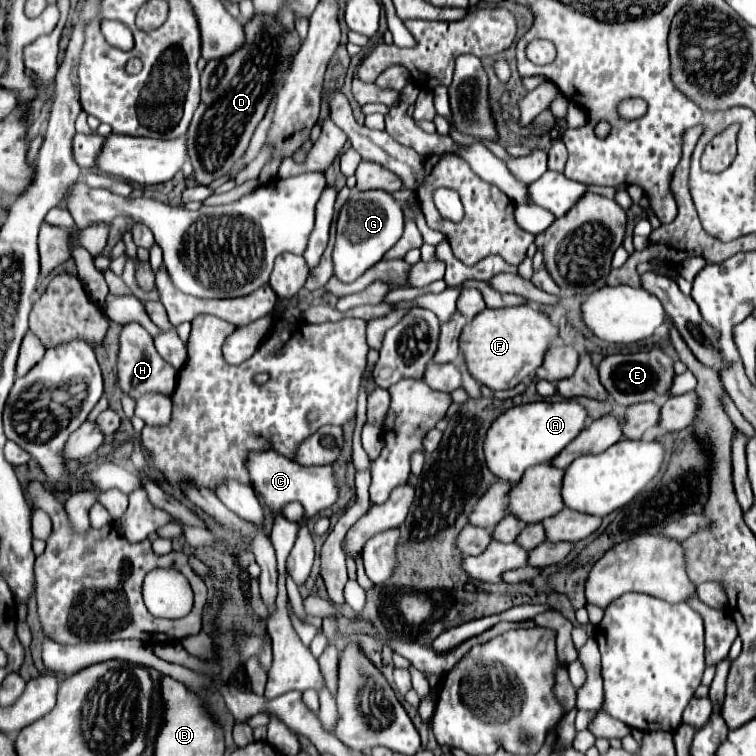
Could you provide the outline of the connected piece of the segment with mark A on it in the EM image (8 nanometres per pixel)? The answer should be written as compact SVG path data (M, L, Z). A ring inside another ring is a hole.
M537 401L537 403L525 403L511 407L495 423L491 425L491 431L487 431L485 439L485 459L491 471L515 485L521 481L523 473L539 463L553 461L587 425L587 409L575 401Z

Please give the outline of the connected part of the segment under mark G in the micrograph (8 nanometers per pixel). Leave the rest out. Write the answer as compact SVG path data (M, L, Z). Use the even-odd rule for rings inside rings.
M351 191L349 201L341 207L337 219L337 241L333 249L333 275L351 283L361 277L369 267L381 261L381 257L399 241L403 233L403 211L401 205L385 191Z

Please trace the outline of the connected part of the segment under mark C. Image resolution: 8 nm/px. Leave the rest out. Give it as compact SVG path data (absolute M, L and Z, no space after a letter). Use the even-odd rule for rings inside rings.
M255 453L251 455L249 463L247 463L247 469L249 469L249 475L255 483L255 489L257 493L263 497L263 501L267 503L269 509L273 511L279 511L283 505L287 503L301 503L303 509L305 509L305 523L315 517L319 511L323 509L329 509L337 503L339 499L339 485L337 485L337 479L335 479L335 471L331 465L323 465L323 467L303 467L299 465L297 461L291 461L279 453Z

